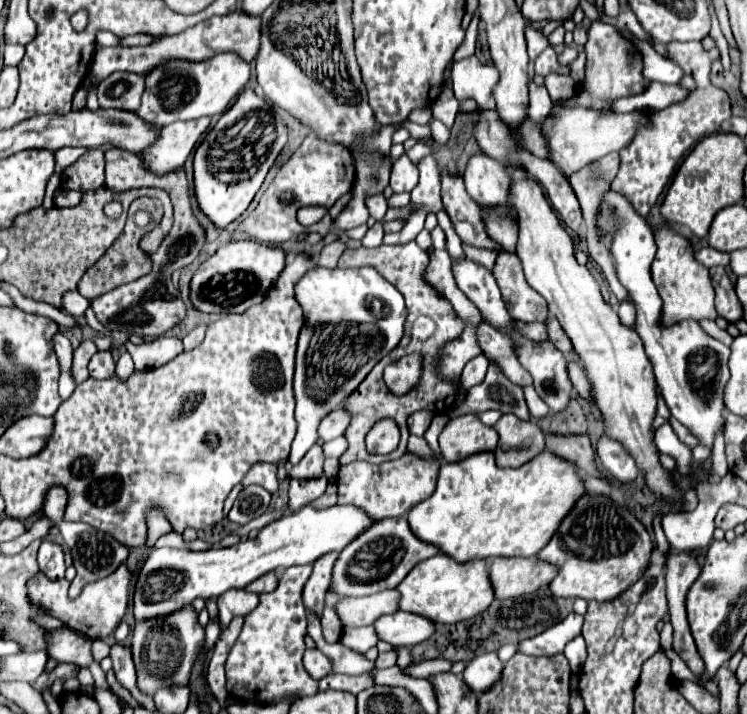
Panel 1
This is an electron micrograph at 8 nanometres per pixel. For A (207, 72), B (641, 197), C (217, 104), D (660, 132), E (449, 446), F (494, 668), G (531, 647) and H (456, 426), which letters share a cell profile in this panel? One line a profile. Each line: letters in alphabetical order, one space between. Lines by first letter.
A C
B D
E H
F
G

